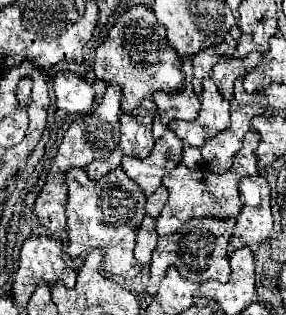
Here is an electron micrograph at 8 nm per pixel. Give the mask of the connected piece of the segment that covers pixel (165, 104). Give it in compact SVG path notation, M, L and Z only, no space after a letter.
M183 59L183 65L181 65L183 73L185 73L185 85L183 89L175 91L175 95L153 95L153 101L157 103L159 111L155 115L155 123L161 121L161 123L169 123L171 119L195 119L197 113L199 113L199 99L197 95L193 93L193 87L191 87L191 59Z

